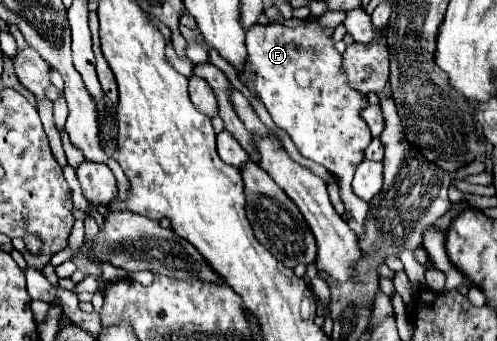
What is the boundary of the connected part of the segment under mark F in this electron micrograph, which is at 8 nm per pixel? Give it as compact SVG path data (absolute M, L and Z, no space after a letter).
M309 16L307 24L295 28L277 22L265 26L253 24L251 32L247 32L249 70L255 70L255 90L273 122L291 136L301 156L323 164L337 178L347 224L355 234L363 234L369 204L353 194L351 180L357 164L365 158L365 148L373 140L361 118L369 102L367 96L347 88L341 70L341 54L335 50L331 34L333 28L323 28L317 16Z

